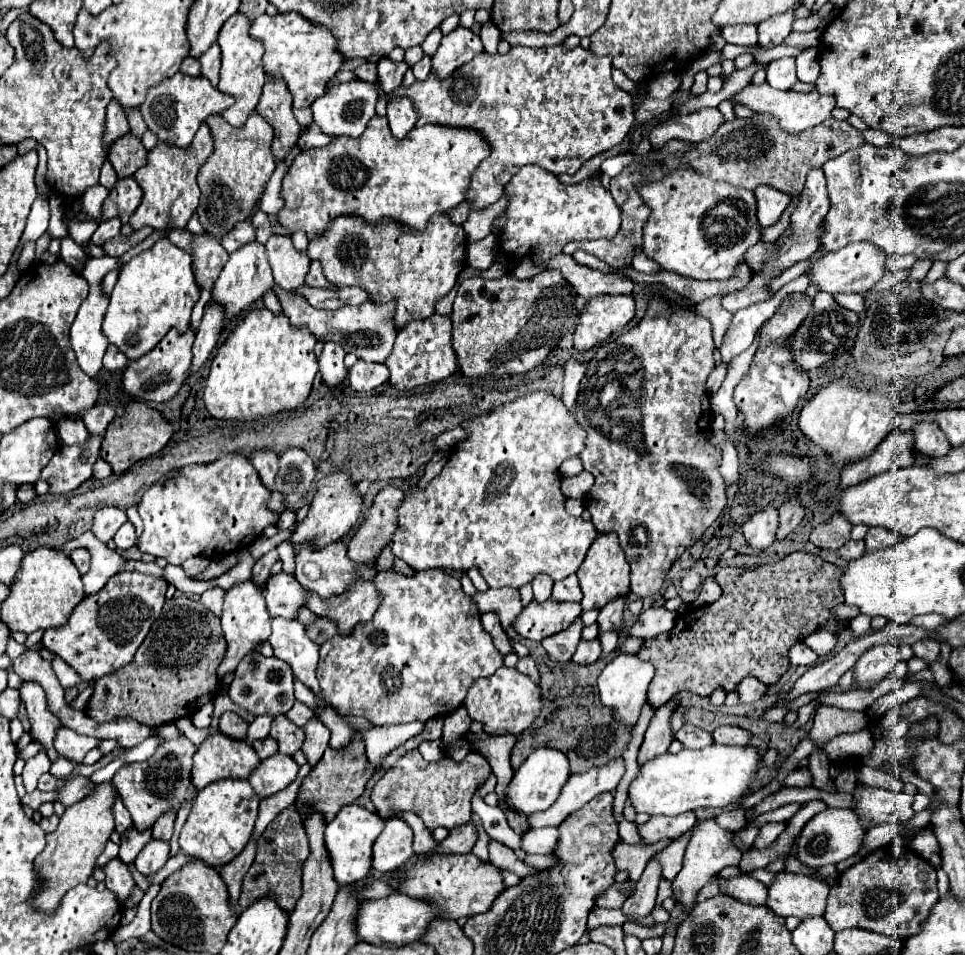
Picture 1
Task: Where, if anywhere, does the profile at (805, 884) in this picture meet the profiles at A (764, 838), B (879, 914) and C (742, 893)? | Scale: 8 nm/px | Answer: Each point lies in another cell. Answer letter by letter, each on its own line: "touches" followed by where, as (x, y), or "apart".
A: apart
B: touches (826, 901)
C: touches (767, 896)

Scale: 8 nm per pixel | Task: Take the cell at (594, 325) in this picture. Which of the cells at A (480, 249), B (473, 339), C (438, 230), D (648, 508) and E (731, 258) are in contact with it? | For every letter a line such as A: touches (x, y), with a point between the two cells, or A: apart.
A: apart
B: touches (576, 321)
C: apart
D: touches (609, 337)
E: apart

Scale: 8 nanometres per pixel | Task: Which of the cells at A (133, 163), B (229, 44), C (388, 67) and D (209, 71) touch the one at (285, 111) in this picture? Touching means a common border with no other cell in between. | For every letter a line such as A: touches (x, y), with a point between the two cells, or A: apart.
A: apart
B: touches (260, 95)
C: apart
D: apart

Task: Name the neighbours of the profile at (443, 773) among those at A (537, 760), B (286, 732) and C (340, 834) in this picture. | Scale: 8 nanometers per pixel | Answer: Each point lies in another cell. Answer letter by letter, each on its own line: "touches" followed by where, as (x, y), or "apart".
A: apart
B: apart
C: touches (379, 816)

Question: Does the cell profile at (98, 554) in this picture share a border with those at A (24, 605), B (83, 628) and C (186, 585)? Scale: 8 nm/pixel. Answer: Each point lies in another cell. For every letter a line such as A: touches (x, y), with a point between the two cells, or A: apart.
A: touches (83, 585)
B: touches (129, 571)
C: touches (165, 574)

